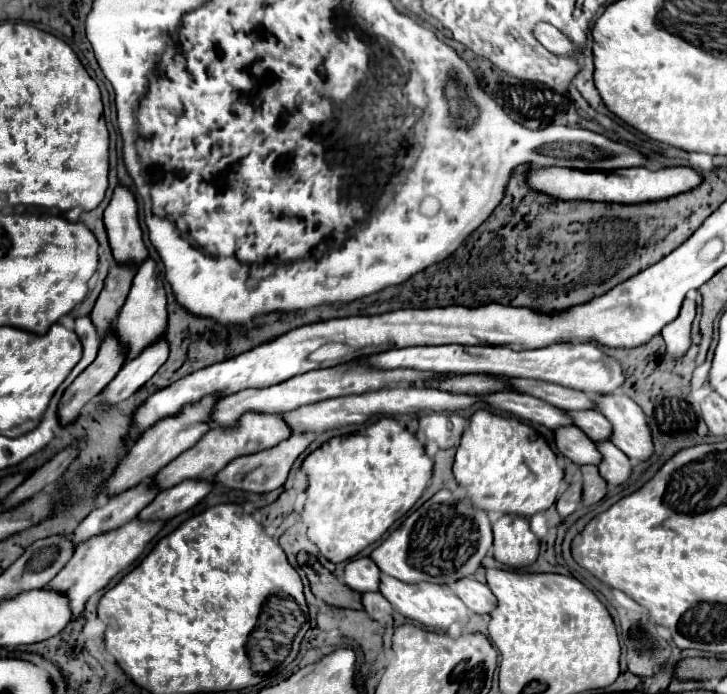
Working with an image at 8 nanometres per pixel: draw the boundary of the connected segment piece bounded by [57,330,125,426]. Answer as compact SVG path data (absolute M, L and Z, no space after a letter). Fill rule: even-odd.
M111 330L99 348L97 358L93 360L93 364L89 364L81 376L77 380L73 380L73 384L65 390L65 394L61 396L61 404L59 404L59 424L67 426L73 424L83 406L93 400L121 370L121 366L125 364L123 358L123 348L115 336L115 332Z

